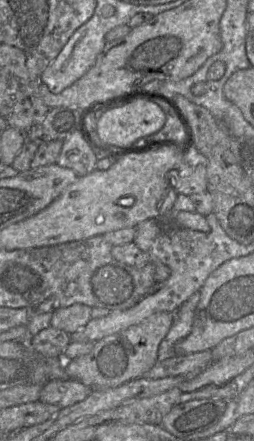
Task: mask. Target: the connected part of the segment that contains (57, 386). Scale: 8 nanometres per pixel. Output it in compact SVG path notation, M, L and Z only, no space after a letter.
M50 379L43 385L39 401L64 408L84 400L91 392L90 387L78 380Z

